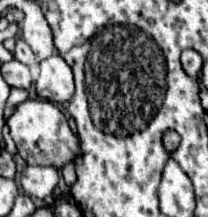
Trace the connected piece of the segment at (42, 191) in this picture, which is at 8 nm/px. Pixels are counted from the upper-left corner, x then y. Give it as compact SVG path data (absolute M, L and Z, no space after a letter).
M26 166L22 170L20 176L20 184L24 188L24 192L30 198L38 198L44 200L48 196L52 196L56 184L60 180L60 174L56 168L42 168L42 166Z

